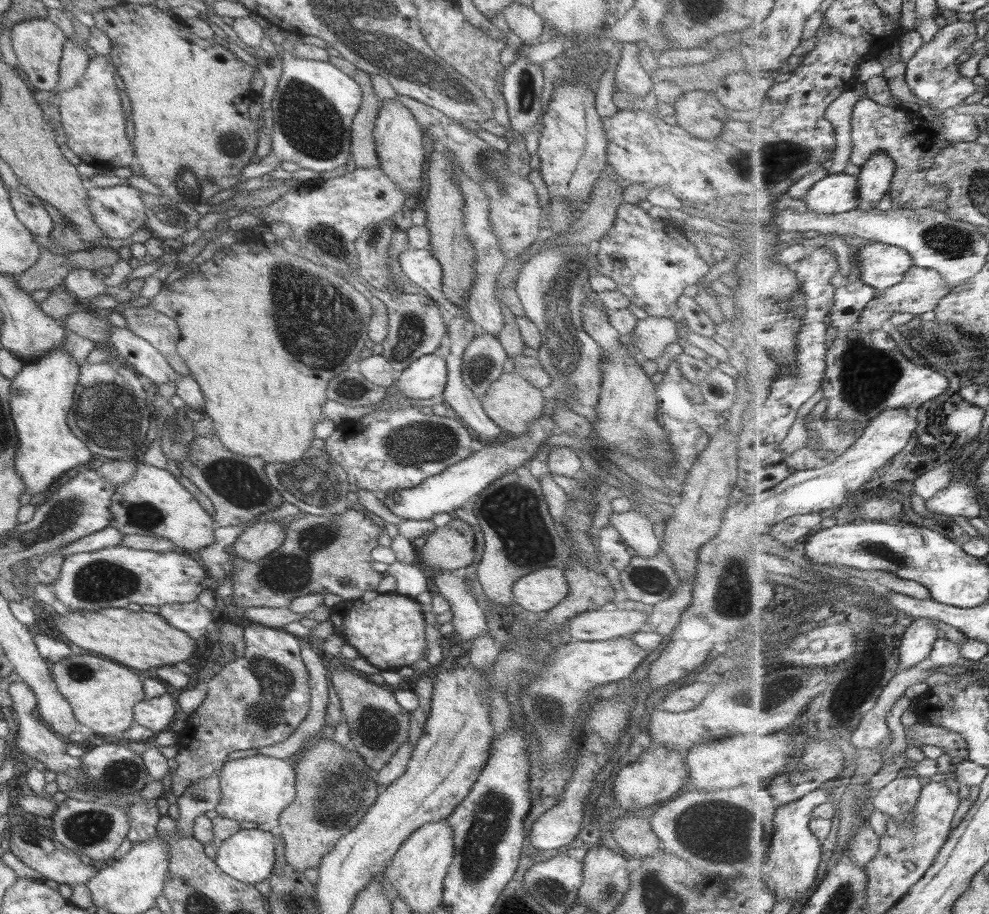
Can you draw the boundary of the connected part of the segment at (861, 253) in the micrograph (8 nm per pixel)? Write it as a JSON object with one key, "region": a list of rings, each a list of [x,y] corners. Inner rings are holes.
{"region":[[[870,242],[859,248],[856,257],[862,280],[877,290],[887,290],[903,282],[914,265],[911,254],[898,246]]]}

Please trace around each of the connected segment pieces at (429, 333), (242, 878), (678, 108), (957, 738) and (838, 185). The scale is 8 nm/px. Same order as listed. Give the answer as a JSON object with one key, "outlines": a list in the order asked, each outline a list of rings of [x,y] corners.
{"outlines":[[[[369,288],[370,293],[378,298],[386,308],[387,333],[381,346],[383,350],[380,356],[397,372],[401,372],[406,367],[421,356],[433,353],[440,347],[439,342],[446,333],[440,307],[433,302],[429,296],[421,293],[404,293],[399,296],[391,296],[387,288]]],[[[257,828],[235,832],[229,838],[216,844],[215,865],[226,876],[244,884],[257,884],[267,880],[273,867],[275,838],[272,831],[263,832]]],[[[683,91],[673,106],[676,125],[693,138],[709,141],[724,133],[729,114],[713,92]]],[[[915,723],[910,731],[909,746],[913,746],[913,740],[918,743],[944,748],[947,755],[963,757],[966,755],[967,742],[962,734],[954,730],[929,723]]],[[[848,172],[827,175],[802,198],[807,206],[819,214],[841,214],[858,208],[860,184],[858,175]]]]}

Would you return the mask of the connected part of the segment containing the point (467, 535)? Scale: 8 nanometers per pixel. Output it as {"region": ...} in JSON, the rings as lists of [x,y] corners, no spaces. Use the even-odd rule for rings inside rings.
{"region":[[[453,518],[424,539],[417,558],[429,568],[454,571],[473,562],[474,538],[467,522]]]}

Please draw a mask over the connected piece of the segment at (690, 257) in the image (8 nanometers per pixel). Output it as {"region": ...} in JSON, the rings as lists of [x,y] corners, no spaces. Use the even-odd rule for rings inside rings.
{"region":[[[624,201],[616,208],[611,230],[597,244],[595,256],[599,272],[611,278],[616,289],[649,317],[676,316],[676,300],[683,288],[695,284],[708,271],[707,264],[697,255],[693,243],[677,230],[671,232],[662,219],[654,219],[637,205]]]}

